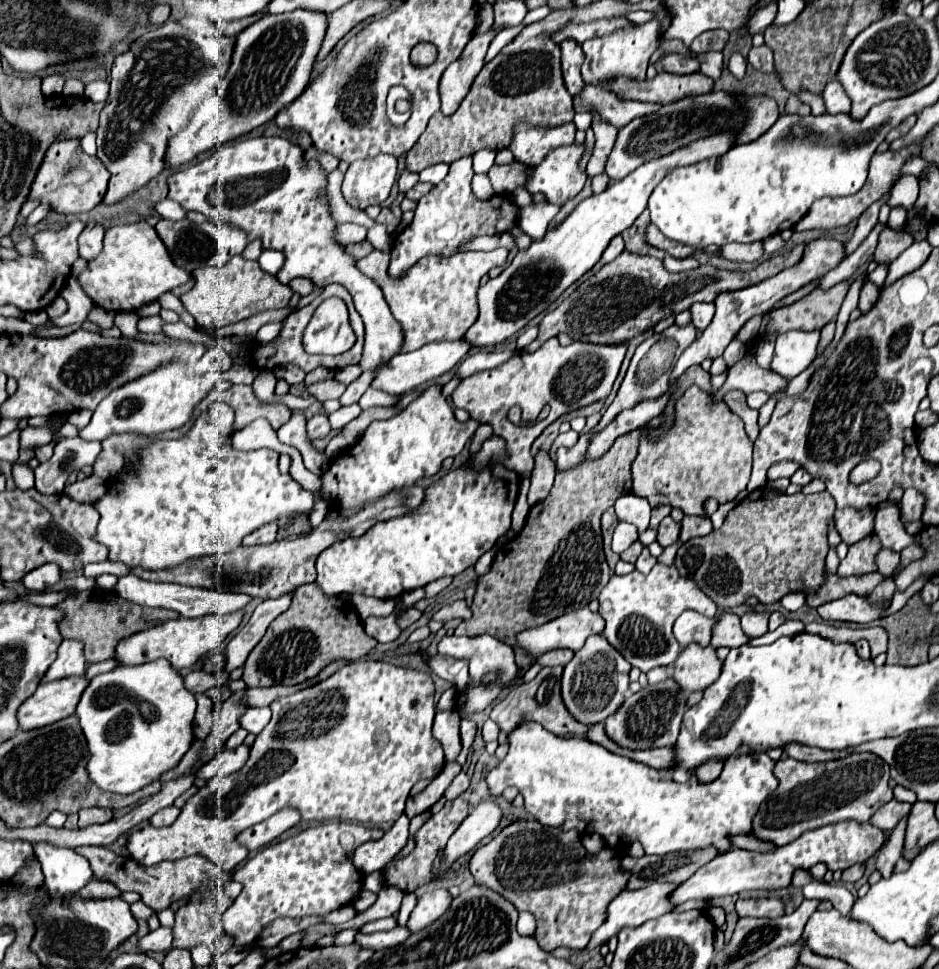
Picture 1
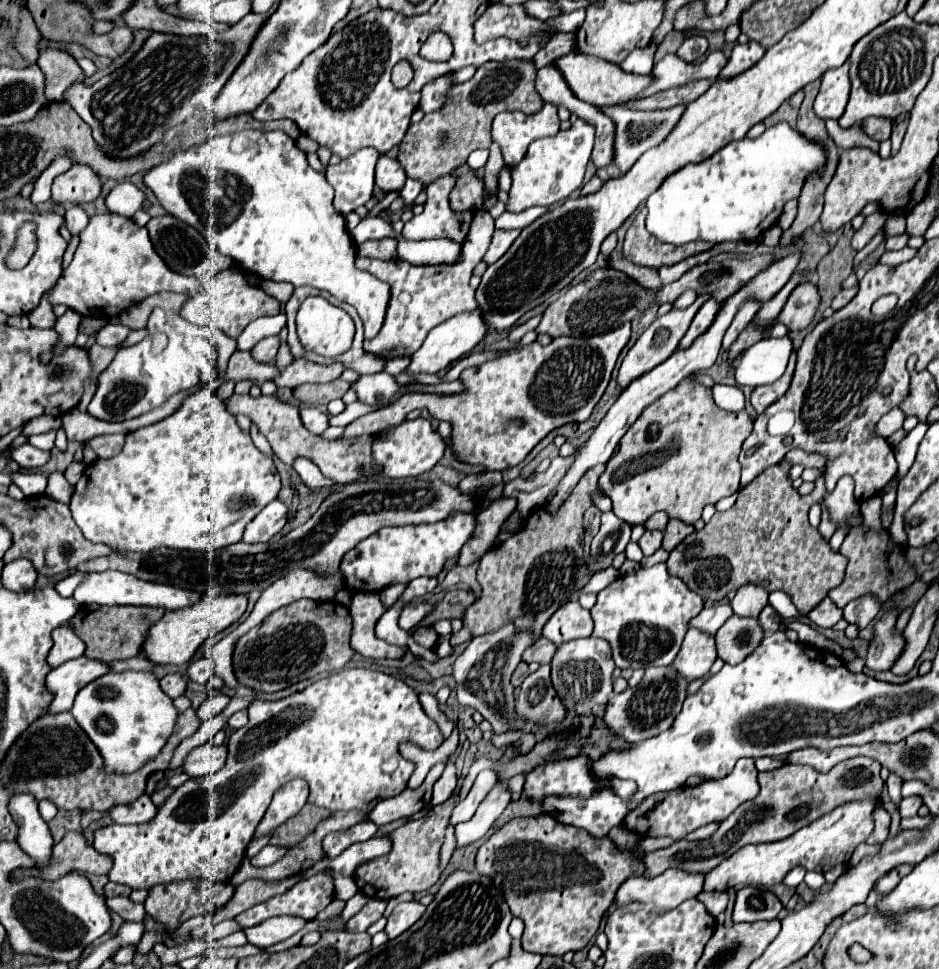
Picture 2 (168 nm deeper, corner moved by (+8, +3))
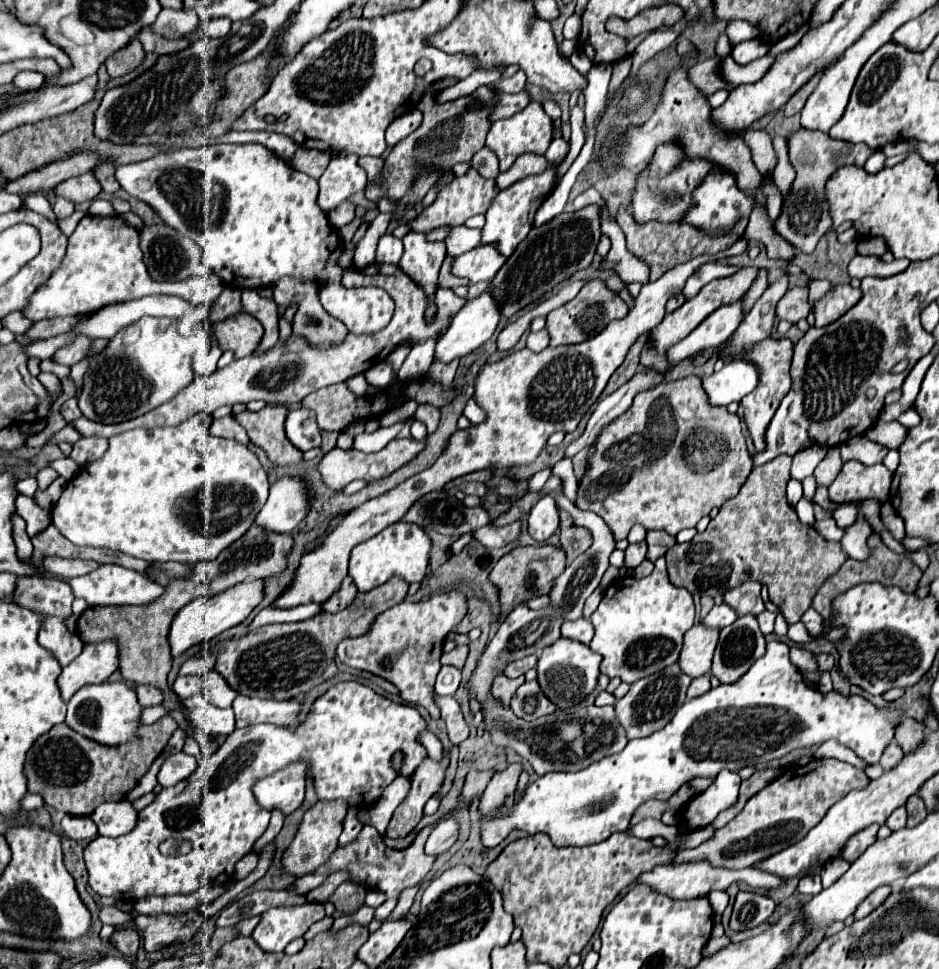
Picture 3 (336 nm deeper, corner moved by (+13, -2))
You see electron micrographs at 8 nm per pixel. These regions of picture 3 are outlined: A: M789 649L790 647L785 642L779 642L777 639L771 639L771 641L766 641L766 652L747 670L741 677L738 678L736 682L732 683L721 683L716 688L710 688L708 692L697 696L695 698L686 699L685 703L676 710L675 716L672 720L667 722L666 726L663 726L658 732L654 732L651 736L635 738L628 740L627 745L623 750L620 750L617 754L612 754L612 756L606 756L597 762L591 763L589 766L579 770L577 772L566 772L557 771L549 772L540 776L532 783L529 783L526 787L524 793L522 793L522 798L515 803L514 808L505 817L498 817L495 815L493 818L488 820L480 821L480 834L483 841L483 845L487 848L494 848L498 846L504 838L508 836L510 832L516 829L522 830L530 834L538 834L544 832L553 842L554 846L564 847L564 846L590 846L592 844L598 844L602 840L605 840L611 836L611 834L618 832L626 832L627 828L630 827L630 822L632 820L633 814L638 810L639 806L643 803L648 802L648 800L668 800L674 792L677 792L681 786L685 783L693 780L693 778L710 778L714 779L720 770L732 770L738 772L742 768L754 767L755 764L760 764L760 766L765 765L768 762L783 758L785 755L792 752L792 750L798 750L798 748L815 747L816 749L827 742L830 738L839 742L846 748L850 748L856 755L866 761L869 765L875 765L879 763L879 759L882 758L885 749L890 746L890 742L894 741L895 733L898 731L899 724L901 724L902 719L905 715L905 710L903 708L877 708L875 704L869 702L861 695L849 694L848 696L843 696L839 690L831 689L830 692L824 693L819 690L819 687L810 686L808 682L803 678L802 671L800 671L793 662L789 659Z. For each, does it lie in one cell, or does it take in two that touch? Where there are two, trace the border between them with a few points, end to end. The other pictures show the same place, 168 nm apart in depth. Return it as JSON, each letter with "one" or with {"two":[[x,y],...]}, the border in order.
{"A":"one"}

